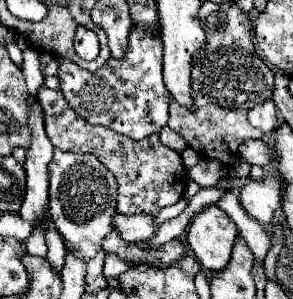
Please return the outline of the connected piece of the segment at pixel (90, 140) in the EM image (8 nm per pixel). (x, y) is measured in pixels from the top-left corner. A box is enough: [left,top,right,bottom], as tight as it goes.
[37,87,185,215]

